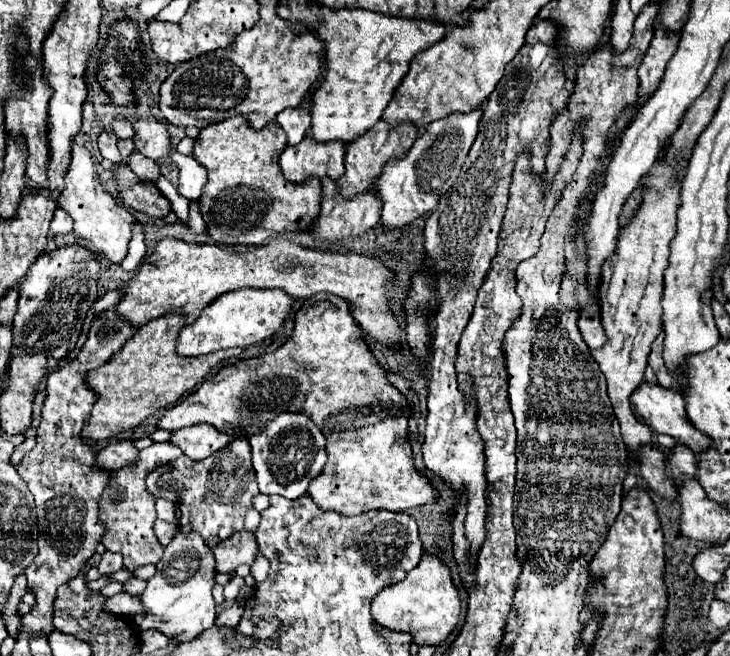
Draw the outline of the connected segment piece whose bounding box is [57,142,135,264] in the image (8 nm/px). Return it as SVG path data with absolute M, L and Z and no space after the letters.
M77 142L71 144L71 164L65 174L65 190L57 198L57 206L69 212L75 222L75 232L87 240L87 244L97 252L107 256L113 264L119 264L127 254L127 244L131 240L133 214L99 182L95 170L95 156Z

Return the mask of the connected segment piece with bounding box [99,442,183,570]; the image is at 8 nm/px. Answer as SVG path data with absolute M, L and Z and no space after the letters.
M161 442L161 444L151 444L149 448L141 450L135 464L127 464L119 468L107 488L103 490L99 498L99 522L105 524L105 534L101 544L109 552L119 552L123 556L123 566L127 570L135 570L145 564L157 564L163 556L163 546L159 544L155 532L153 532L153 522L157 520L155 512L155 496L147 490L145 478L159 466L167 464L169 460L175 460L183 452L173 446L171 442Z

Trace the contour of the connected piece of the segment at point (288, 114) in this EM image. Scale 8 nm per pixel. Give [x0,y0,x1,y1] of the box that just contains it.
[275,108,311,146]

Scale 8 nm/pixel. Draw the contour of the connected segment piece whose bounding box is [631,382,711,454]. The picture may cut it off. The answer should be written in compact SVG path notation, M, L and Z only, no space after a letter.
M643 382L633 394L631 394L631 406L635 416L645 422L651 430L655 430L657 434L669 434L675 440L683 442L685 446L689 446L695 454L699 454L701 450L711 446L711 438L703 436L687 418L685 406L683 406L683 394L679 390L673 388L663 388L659 384L651 384L651 382Z

